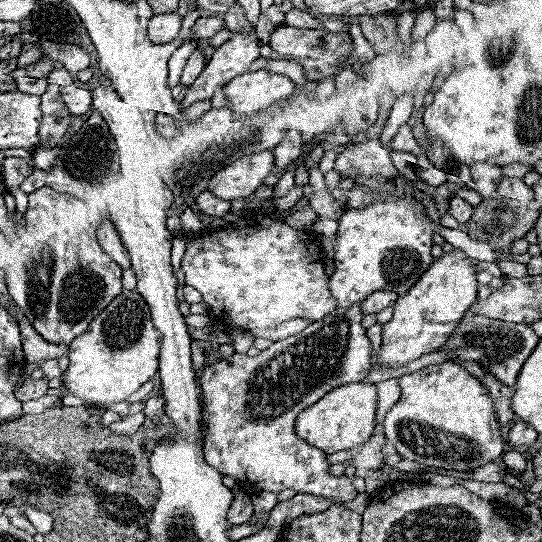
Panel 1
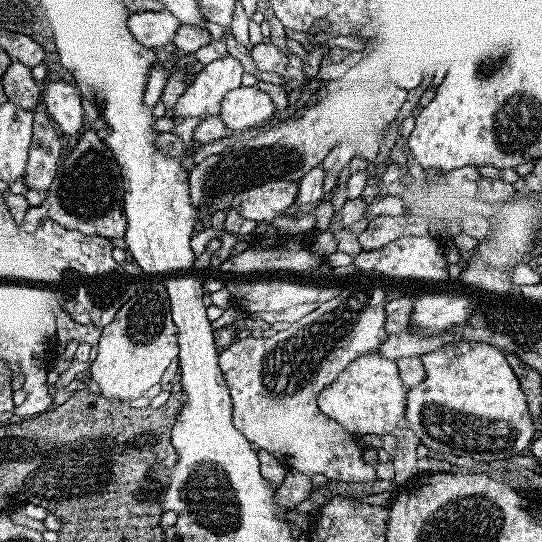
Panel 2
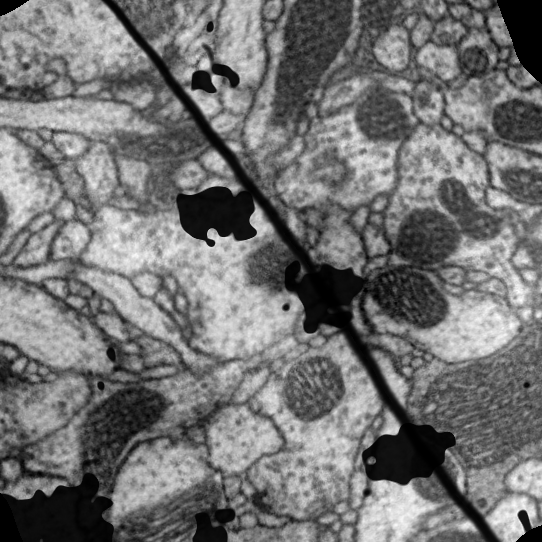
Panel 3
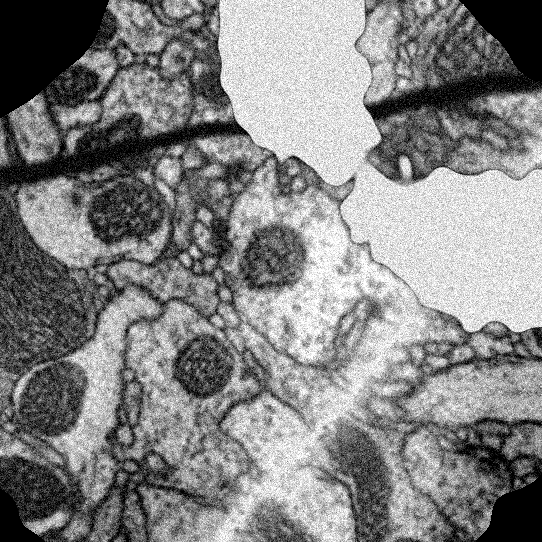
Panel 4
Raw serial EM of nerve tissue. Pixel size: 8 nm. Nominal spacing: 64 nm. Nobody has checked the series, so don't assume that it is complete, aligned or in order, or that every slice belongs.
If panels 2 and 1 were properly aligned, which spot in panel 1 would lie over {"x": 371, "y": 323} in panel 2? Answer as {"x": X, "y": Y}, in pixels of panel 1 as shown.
{"x": 354, "y": 349}

